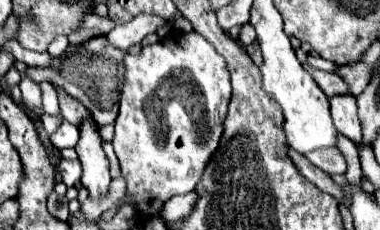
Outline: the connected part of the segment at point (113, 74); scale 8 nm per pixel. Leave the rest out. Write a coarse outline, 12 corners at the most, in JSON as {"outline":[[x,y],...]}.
{"outline":[[106,37],[28,67],[78,99],[98,127],[118,115],[124,53]]}

